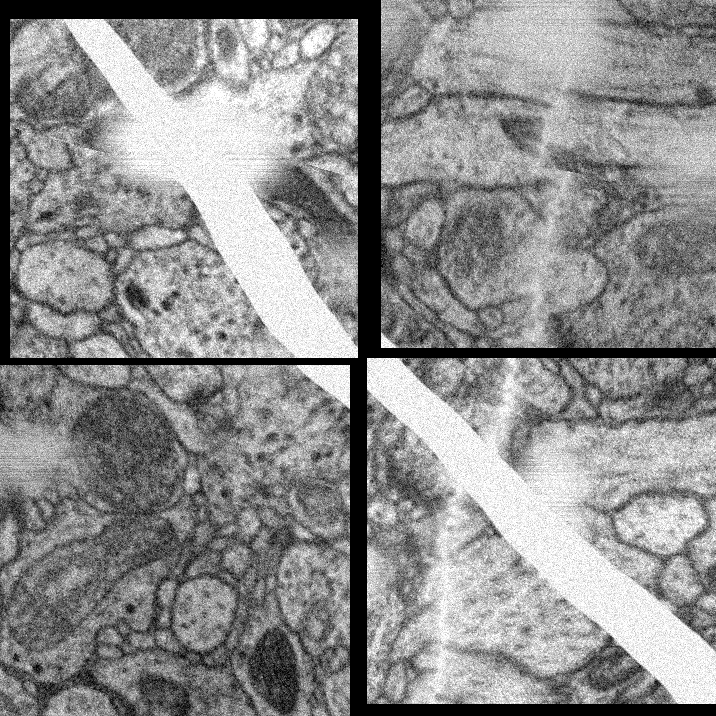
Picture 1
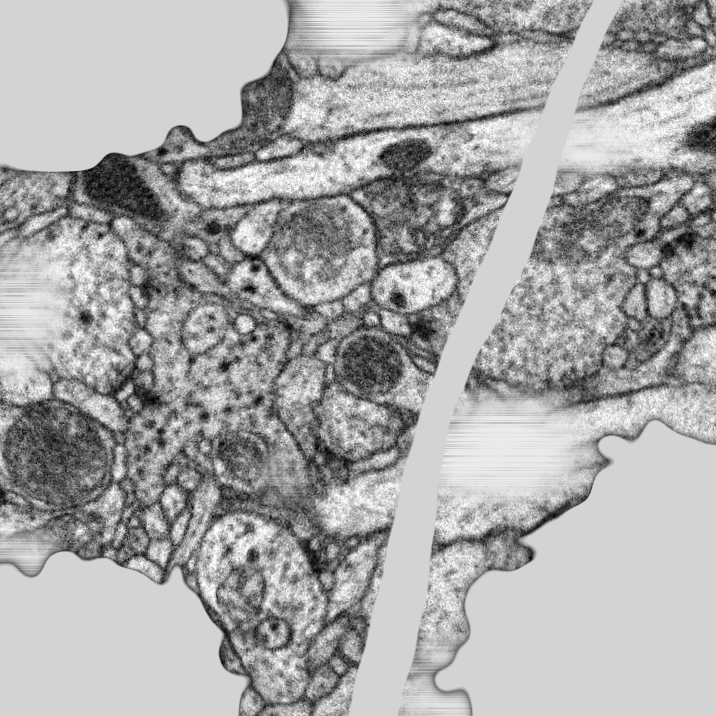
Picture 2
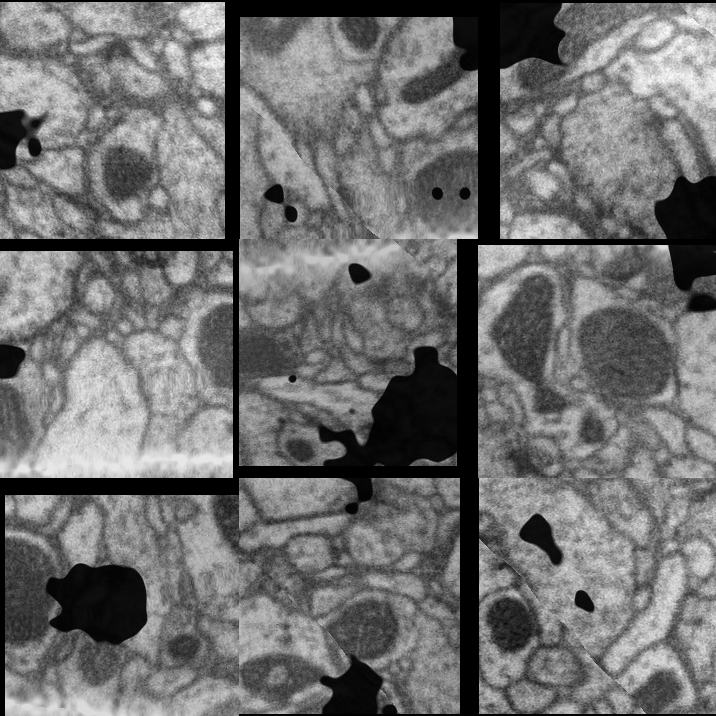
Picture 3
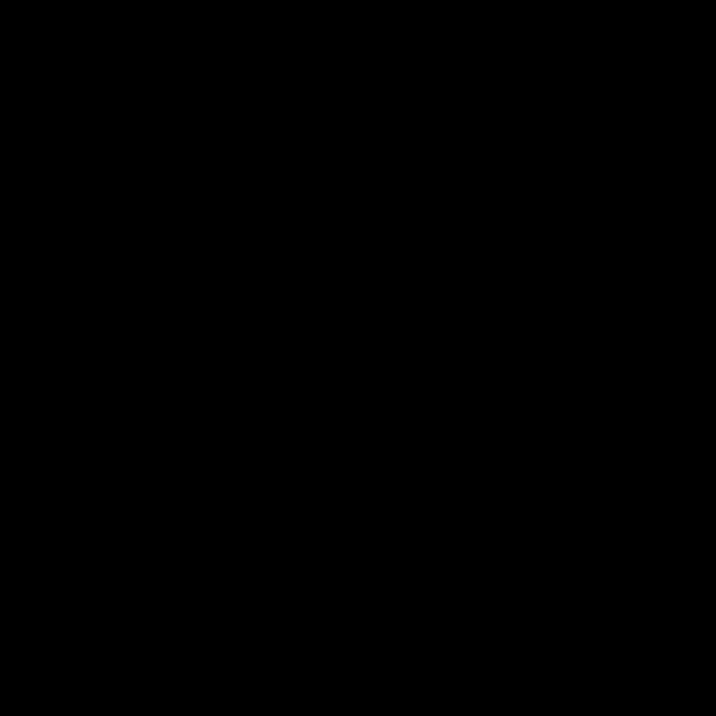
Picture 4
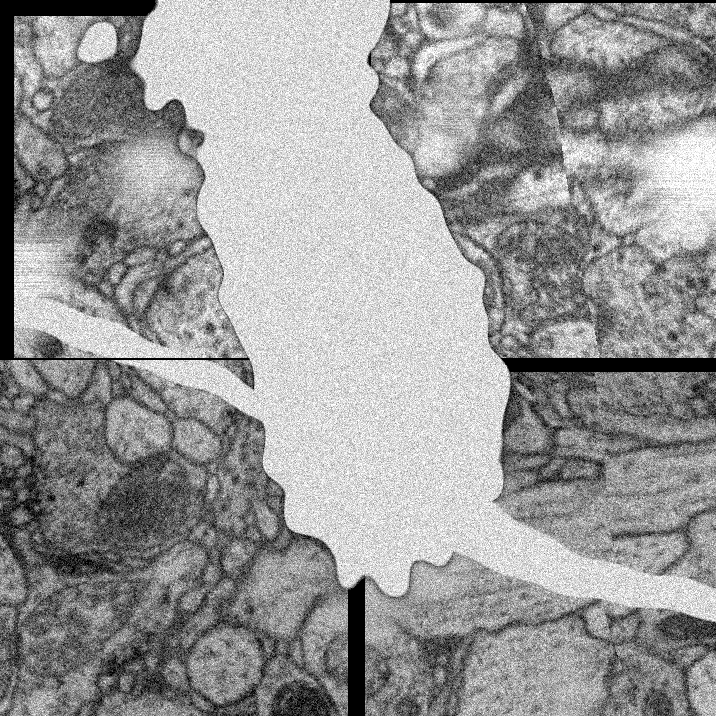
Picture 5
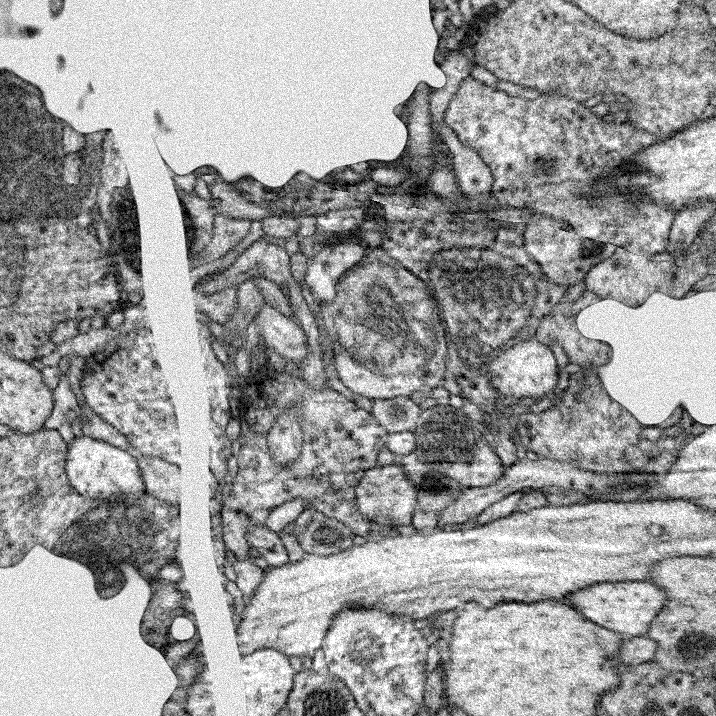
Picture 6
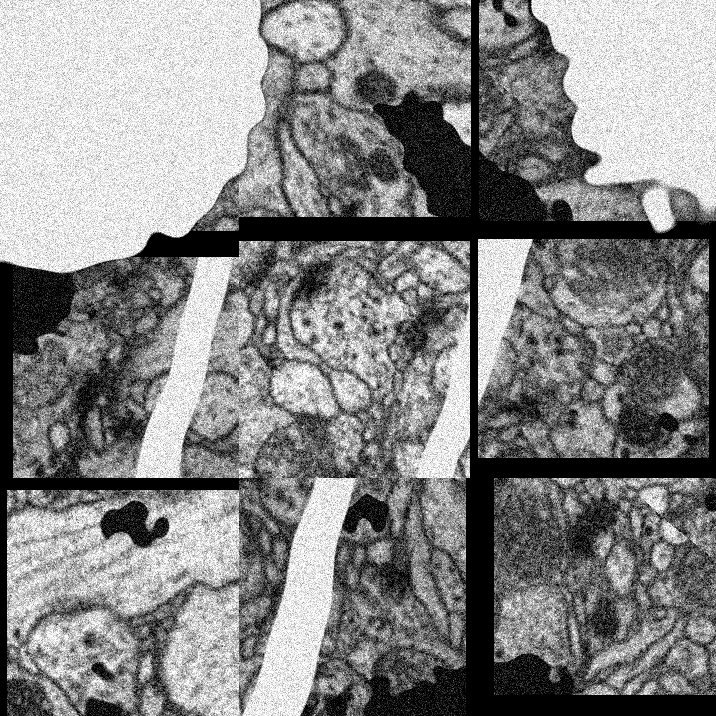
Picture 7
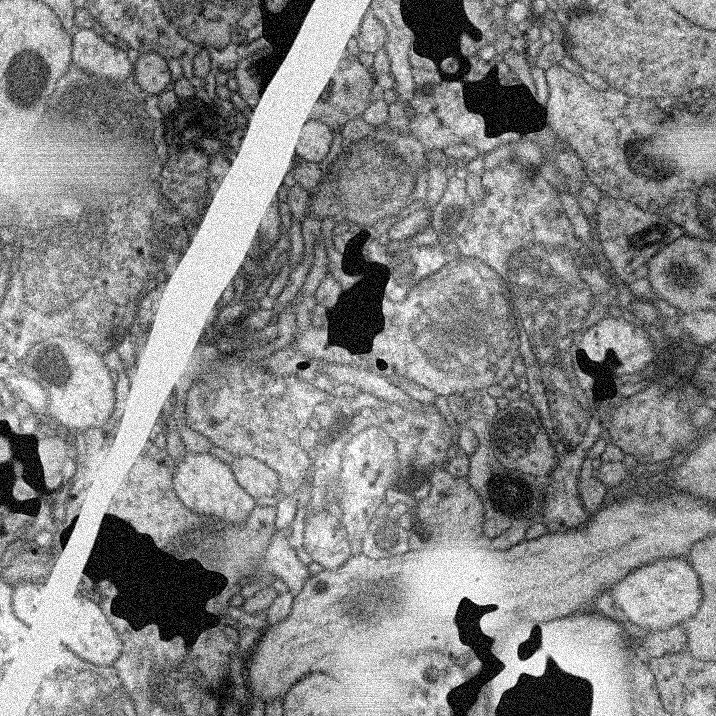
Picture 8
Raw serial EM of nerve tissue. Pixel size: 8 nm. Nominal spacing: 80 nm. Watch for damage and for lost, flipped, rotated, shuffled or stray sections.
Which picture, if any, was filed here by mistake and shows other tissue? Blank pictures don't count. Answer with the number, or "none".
3

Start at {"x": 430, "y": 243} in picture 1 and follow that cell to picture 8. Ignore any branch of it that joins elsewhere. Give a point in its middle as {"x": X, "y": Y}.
{"x": 406, "y": 269}

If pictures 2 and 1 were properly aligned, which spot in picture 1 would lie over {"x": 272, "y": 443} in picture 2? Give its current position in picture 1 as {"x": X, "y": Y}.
{"x": 343, "y": 490}

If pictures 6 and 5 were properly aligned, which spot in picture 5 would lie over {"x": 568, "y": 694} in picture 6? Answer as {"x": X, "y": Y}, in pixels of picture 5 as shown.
{"x": 551, "y": 713}

